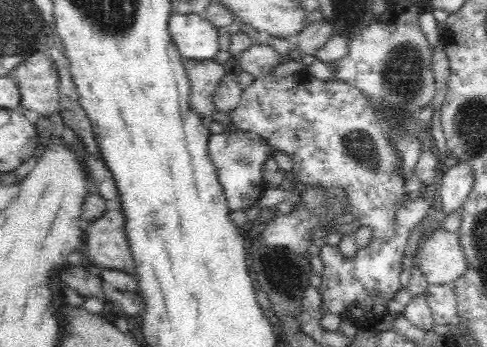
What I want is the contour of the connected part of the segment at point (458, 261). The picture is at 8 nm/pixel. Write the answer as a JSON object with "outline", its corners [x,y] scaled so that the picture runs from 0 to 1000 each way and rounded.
{"outline":[[[906,654],[887,657],[864,695],[854,720],[852,755],[881,821],[930,821],[961,778],[961,752],[945,712],[940,669],[920,669]]]}

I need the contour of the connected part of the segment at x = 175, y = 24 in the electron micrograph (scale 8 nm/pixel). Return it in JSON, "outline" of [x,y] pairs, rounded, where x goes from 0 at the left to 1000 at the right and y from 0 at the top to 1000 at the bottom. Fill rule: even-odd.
{"outline":[[[417,35],[353,40],[345,86],[374,167],[400,176],[435,173],[452,150],[450,98]]]}

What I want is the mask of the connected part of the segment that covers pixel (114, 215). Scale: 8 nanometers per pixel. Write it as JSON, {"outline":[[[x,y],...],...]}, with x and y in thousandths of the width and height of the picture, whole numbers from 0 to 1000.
{"outline":[[[218,582],[218,617],[175,660],[175,680],[181,718],[168,738],[175,761],[263,793],[277,787],[275,746],[259,689],[259,631],[242,582]]]}

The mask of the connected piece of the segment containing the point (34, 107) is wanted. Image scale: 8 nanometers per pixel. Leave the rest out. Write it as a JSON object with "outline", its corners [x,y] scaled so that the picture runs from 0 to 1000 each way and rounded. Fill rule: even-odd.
{"outline":[[[92,144],[57,161],[23,216],[43,271],[43,317],[66,317],[80,340],[103,340],[123,323],[121,219]]]}

